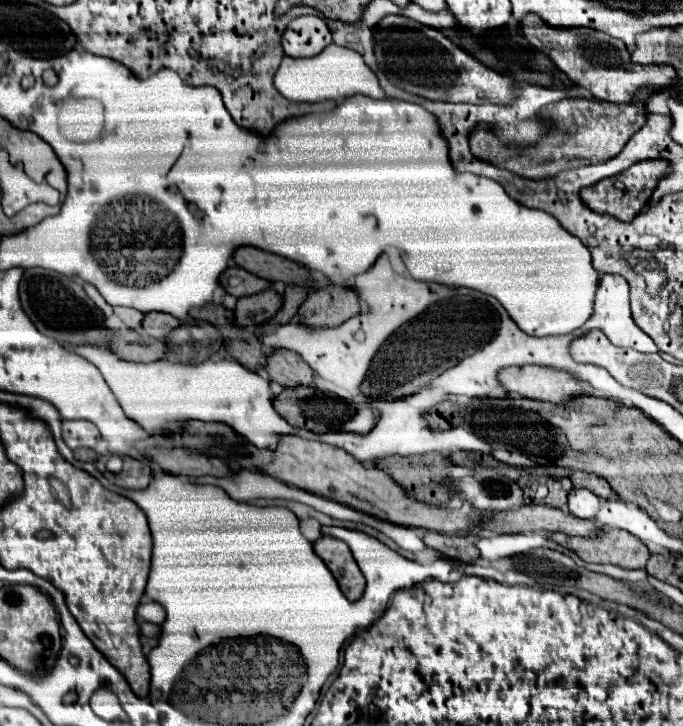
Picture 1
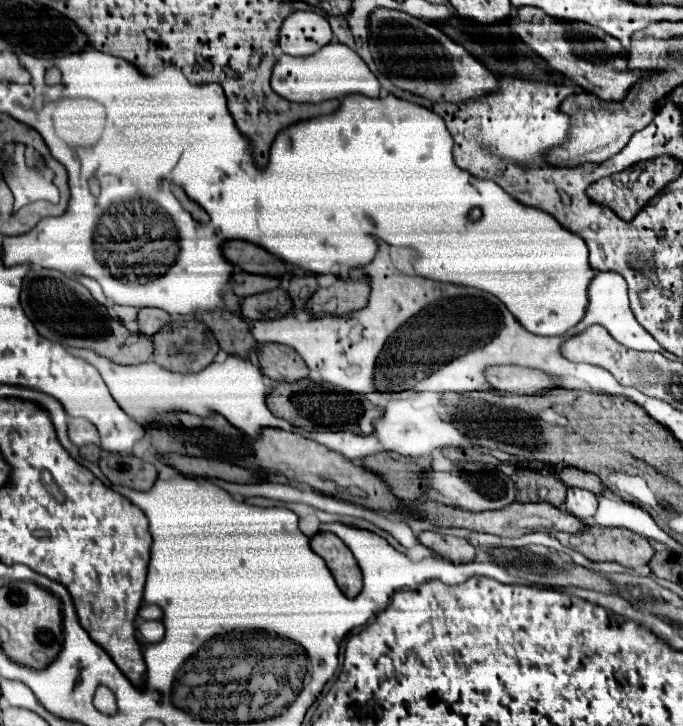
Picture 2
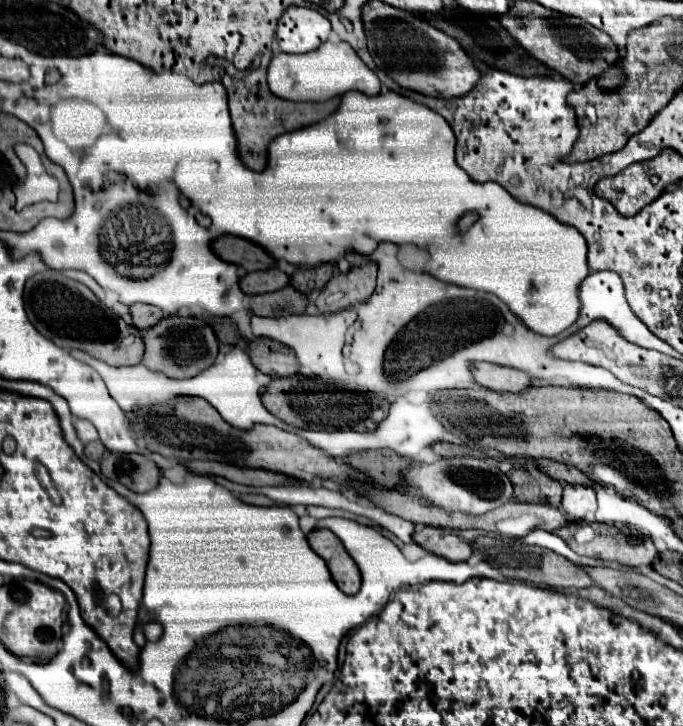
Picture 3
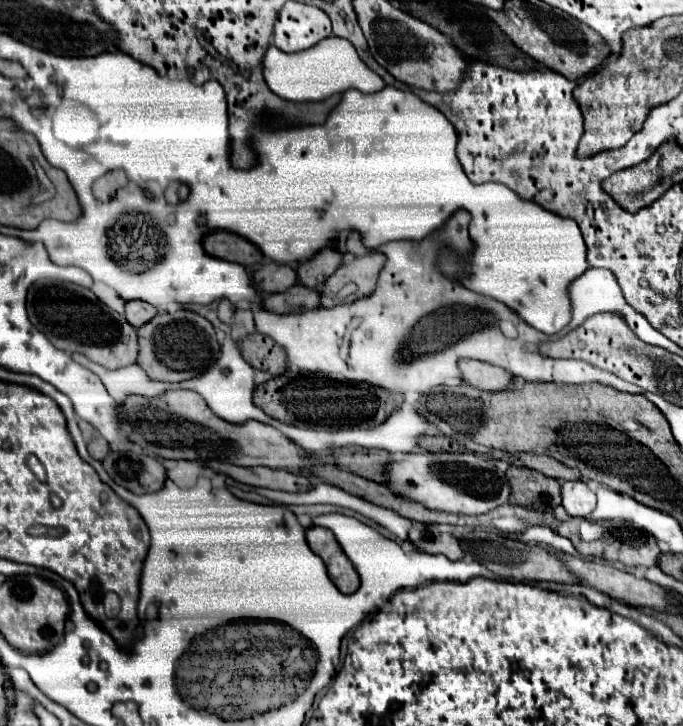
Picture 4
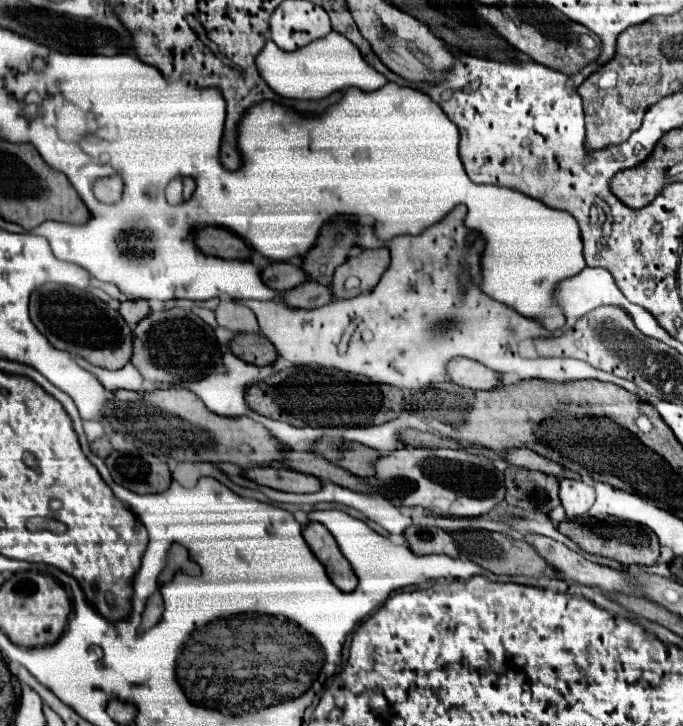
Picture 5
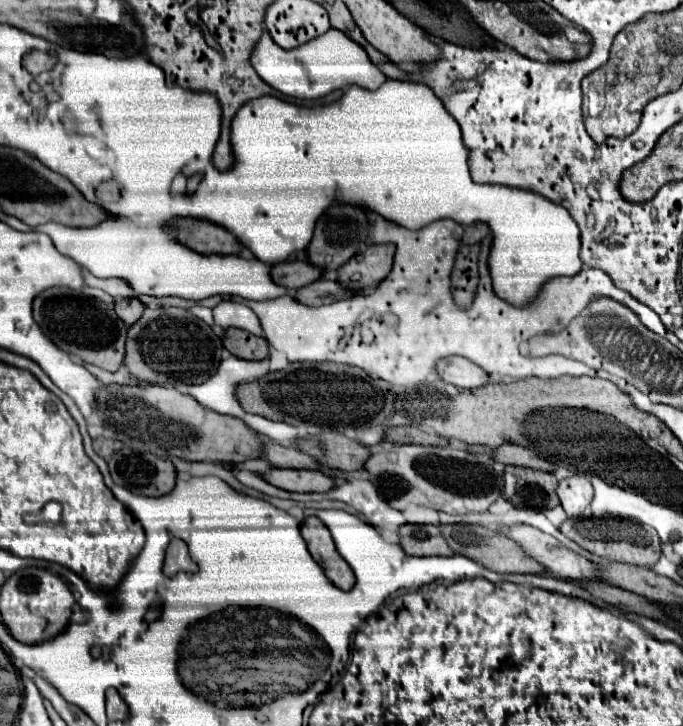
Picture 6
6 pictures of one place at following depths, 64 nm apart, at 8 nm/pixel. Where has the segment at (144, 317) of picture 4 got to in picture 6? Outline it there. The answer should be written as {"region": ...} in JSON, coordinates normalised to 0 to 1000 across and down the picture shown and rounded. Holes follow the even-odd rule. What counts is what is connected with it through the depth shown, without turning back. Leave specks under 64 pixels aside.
{"region":[[[196,408],[196,410],[179,410],[179,413],[170,413],[167,419],[167,427],[170,433],[187,446],[193,449],[211,430],[211,419]]]}

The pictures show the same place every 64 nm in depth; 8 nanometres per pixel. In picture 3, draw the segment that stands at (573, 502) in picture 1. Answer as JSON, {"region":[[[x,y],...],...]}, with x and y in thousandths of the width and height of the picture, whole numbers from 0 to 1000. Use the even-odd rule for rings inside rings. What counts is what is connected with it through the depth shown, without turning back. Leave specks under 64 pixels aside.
{"region":[[[826,669],[823,700],[832,711],[843,713],[846,719],[867,719],[873,705],[873,680],[867,672],[855,669]]]}

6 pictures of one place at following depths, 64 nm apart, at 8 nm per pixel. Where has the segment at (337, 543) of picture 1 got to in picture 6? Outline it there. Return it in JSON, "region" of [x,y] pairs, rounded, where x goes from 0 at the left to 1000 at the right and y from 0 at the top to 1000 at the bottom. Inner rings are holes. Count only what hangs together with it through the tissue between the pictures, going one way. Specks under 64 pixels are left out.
{"region":[[[460,711],[448,713],[442,722],[442,741],[451,749],[457,769],[471,780],[477,793],[498,813],[512,813],[521,804],[521,793],[510,774],[495,763],[480,727]]]}

